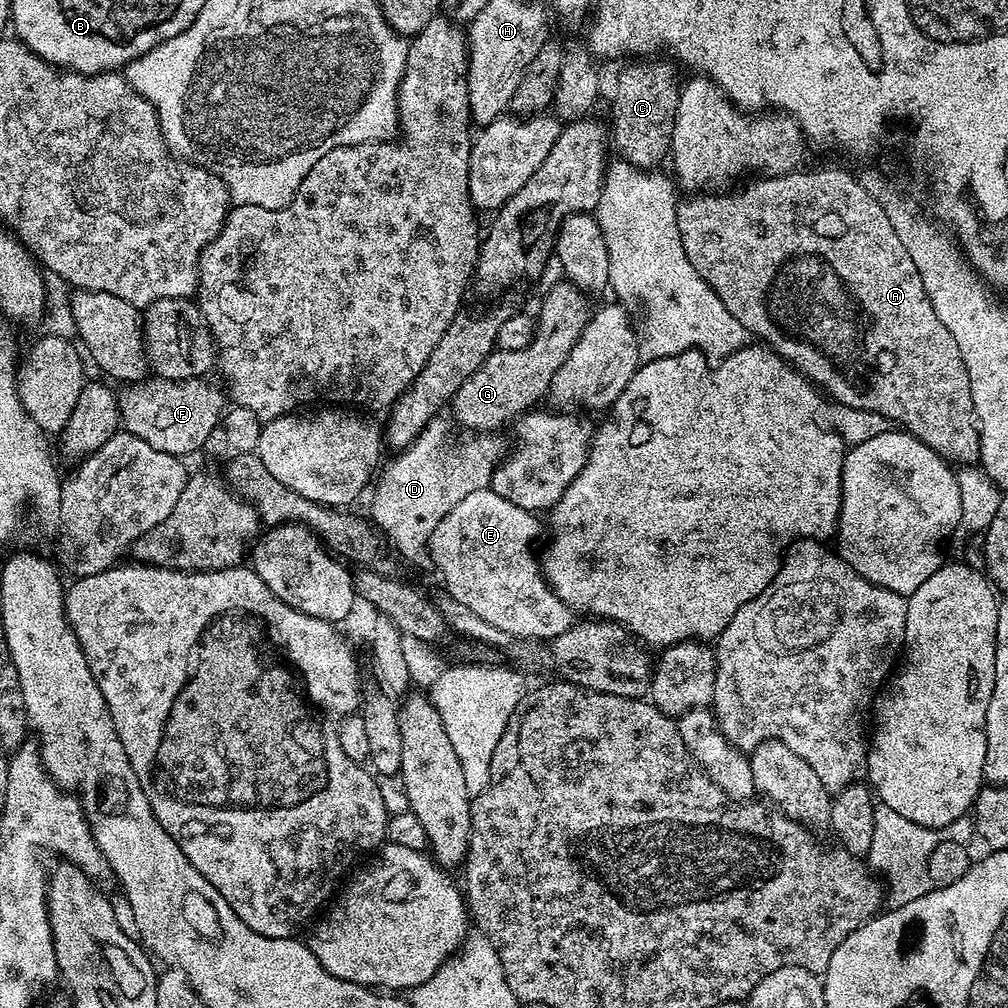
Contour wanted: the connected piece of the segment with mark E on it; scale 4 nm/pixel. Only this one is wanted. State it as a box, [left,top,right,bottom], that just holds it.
[428,486,574,642]

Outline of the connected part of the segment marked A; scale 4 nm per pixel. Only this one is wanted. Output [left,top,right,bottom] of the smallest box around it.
[676,168,980,465]

